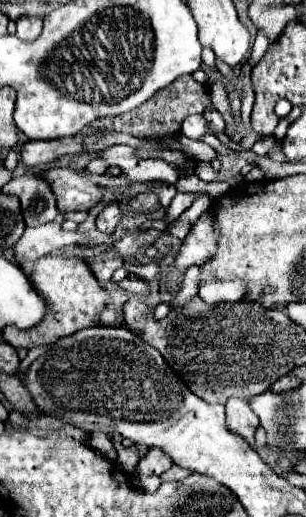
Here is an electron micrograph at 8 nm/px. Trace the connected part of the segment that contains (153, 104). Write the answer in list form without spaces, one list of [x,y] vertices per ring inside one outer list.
[[[188,75],[188,77],[178,77],[168,89],[162,89],[160,93],[156,93],[156,97],[150,97],[148,101],[144,101],[144,105],[140,105],[140,109],[132,109],[132,113],[122,113],[118,117],[104,117],[92,125],[98,125],[100,129],[104,129],[104,133],[124,131],[124,133],[132,133],[134,137],[176,135],[180,131],[180,123],[184,121],[184,117],[202,113],[210,105],[212,105],[210,93],[206,91],[206,87],[196,83],[192,79],[192,75]]]

